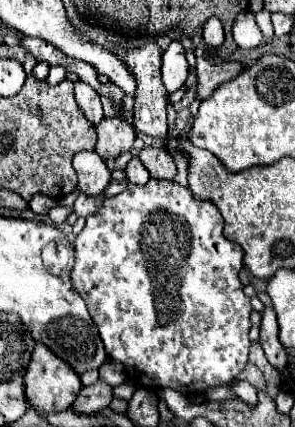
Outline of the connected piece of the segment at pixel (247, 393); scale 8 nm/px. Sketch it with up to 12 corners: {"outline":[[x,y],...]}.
{"outline":[[246,380],[228,384],[240,400],[254,404],[256,388]]}

